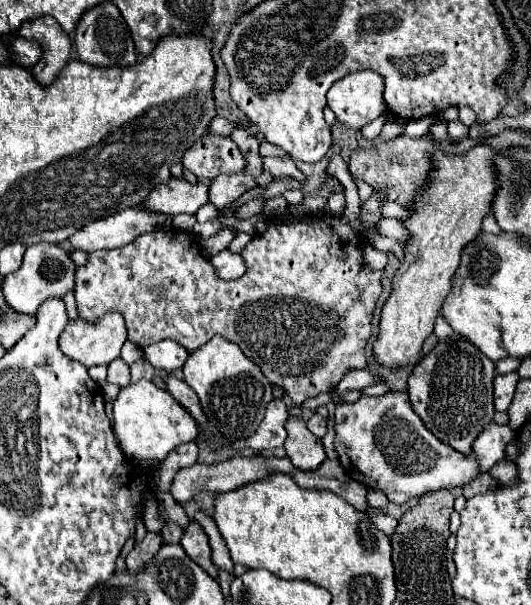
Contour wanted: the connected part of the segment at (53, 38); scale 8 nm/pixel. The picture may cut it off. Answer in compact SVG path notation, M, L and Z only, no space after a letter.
M47 16L47 20L35 18L31 22L25 22L19 28L17 34L27 38L27 40L39 40L39 44L47 50L47 54L45 54L45 74L49 78L45 78L45 80L53 80L59 74L61 66L71 56L69 34L61 30L59 22L53 16Z

